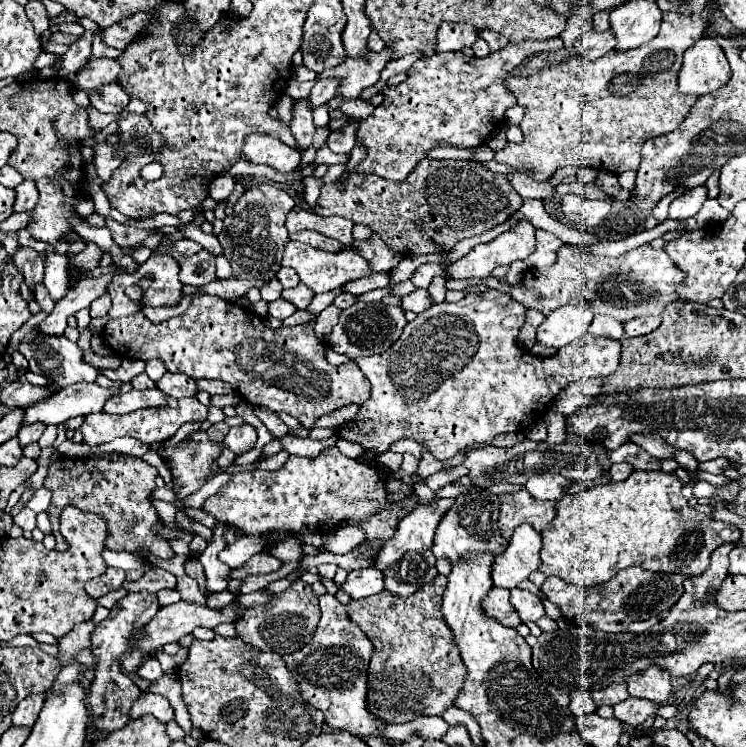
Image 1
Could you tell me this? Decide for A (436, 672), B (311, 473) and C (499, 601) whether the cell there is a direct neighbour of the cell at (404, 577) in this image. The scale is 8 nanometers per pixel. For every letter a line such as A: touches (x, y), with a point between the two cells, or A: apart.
A: touches (413, 593)
B: touches (397, 526)
C: apart

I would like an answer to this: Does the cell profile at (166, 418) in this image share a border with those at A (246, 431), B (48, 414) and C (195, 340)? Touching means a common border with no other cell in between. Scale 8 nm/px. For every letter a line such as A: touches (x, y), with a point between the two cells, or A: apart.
A: apart
B: touches (93, 412)
C: apart

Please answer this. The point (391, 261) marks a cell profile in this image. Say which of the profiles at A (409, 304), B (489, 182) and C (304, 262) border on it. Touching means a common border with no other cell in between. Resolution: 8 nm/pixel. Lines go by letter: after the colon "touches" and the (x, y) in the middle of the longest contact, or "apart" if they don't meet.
A: apart
B: touches (387, 244)
C: touches (361, 256)

